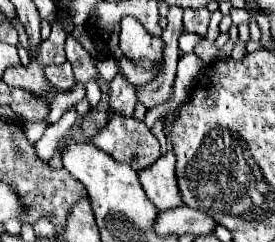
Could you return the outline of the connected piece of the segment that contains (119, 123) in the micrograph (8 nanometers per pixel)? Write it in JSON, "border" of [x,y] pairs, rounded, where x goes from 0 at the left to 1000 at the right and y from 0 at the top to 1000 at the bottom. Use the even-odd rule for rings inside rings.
{"border":[[[411,471],[389,521],[345,562],[338,595],[389,628],[411,661],[469,678],[491,711],[542,694],[578,645],[578,579],[549,554],[527,504]]]}

